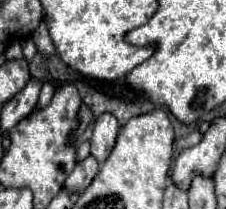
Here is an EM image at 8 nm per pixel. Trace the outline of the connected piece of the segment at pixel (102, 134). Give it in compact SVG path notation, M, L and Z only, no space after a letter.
M104 112L98 116L96 124L94 124L94 134L92 134L92 156L98 162L104 162L108 158L108 154L112 152L112 146L116 144L116 136L118 136L118 120L114 114Z

